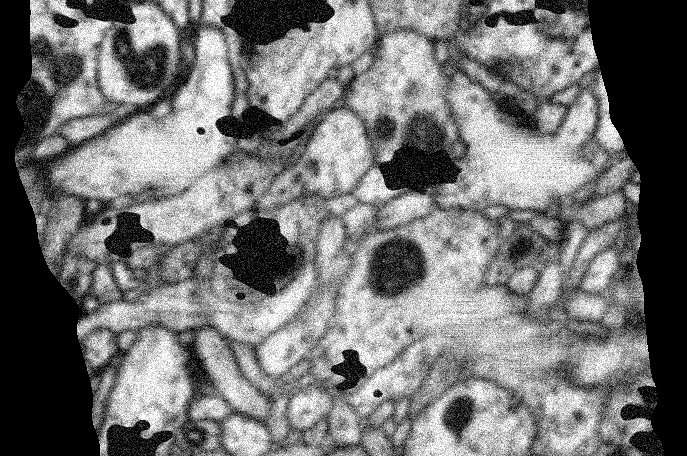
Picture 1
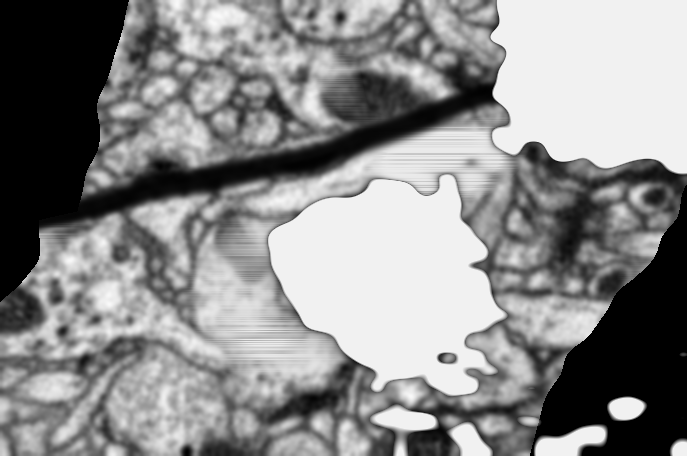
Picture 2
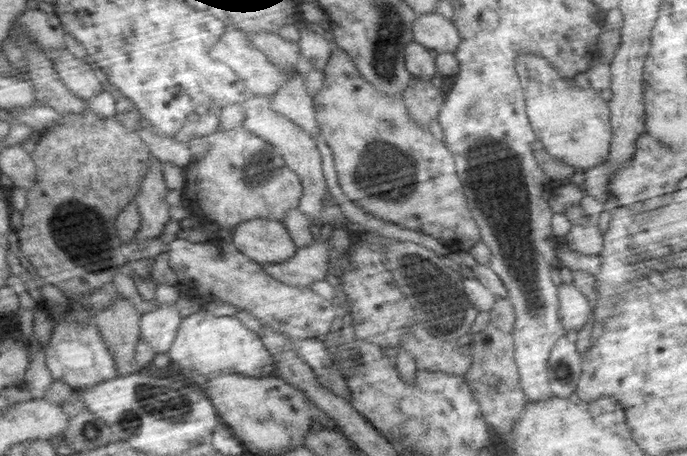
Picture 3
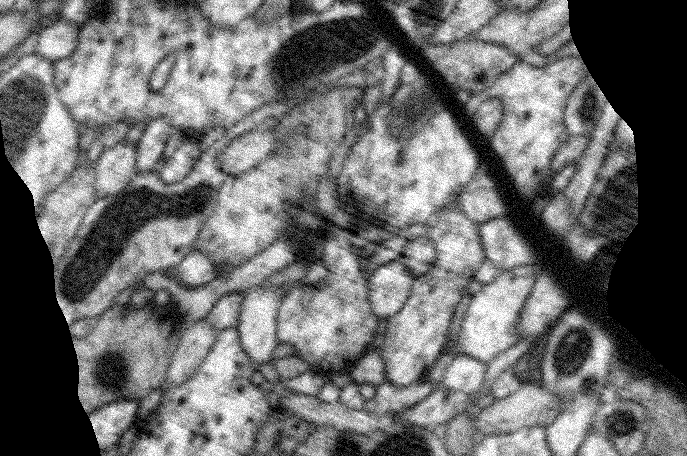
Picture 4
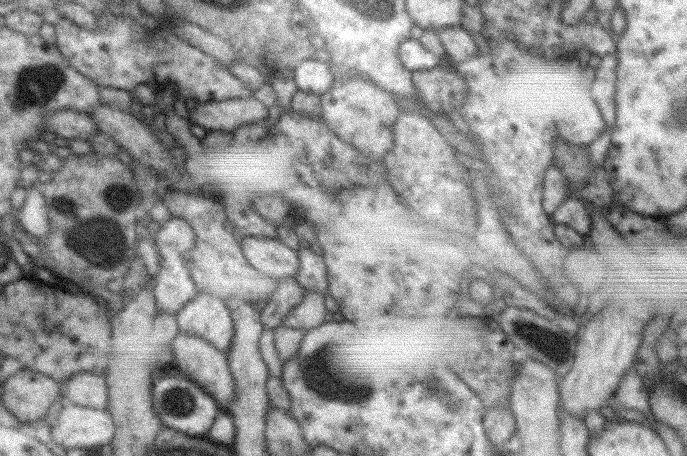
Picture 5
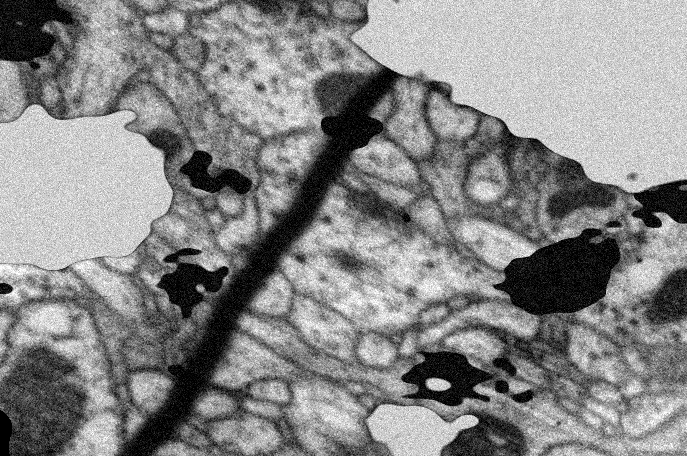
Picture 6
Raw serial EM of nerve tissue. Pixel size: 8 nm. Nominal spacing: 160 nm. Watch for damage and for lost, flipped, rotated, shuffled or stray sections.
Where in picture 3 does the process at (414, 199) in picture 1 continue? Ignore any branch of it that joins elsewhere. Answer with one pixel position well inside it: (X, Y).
(291, 99)

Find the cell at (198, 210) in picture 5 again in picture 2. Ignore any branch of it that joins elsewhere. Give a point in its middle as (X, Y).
(314, 371)

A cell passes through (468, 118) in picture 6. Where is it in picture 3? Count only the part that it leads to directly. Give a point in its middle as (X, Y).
(211, 345)

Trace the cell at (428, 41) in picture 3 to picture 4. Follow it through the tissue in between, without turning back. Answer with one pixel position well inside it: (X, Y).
(151, 144)

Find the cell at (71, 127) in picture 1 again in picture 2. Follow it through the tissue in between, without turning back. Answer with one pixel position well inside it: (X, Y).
(495, 425)

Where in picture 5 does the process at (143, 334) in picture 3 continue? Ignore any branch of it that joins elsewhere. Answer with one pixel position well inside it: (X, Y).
(173, 287)

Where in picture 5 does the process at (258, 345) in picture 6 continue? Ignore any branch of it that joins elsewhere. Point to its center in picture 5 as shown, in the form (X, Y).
(442, 88)

